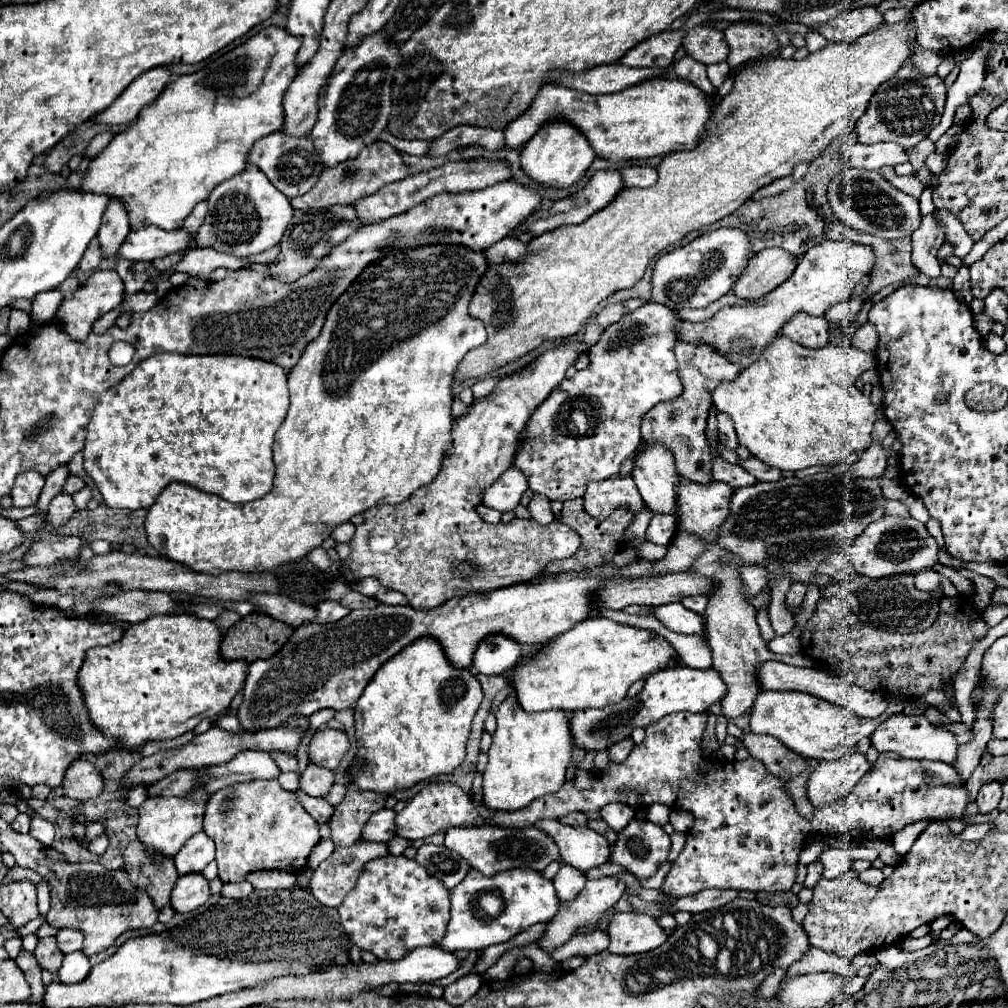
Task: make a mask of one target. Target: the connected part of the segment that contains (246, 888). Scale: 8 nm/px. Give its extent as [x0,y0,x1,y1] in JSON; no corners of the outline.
[222,882,254,900]

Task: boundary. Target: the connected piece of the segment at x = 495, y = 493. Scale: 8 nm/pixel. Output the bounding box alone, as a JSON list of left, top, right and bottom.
[480,464,528,512]

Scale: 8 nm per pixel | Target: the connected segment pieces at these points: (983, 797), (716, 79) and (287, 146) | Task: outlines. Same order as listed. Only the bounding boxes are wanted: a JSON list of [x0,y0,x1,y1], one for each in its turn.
[[976,780,1002,814],[708,62,730,88],[250,130,324,198]]

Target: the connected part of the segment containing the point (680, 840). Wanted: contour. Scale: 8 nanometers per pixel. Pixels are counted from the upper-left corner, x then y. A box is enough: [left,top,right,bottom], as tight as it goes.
[670,832,686,862]

